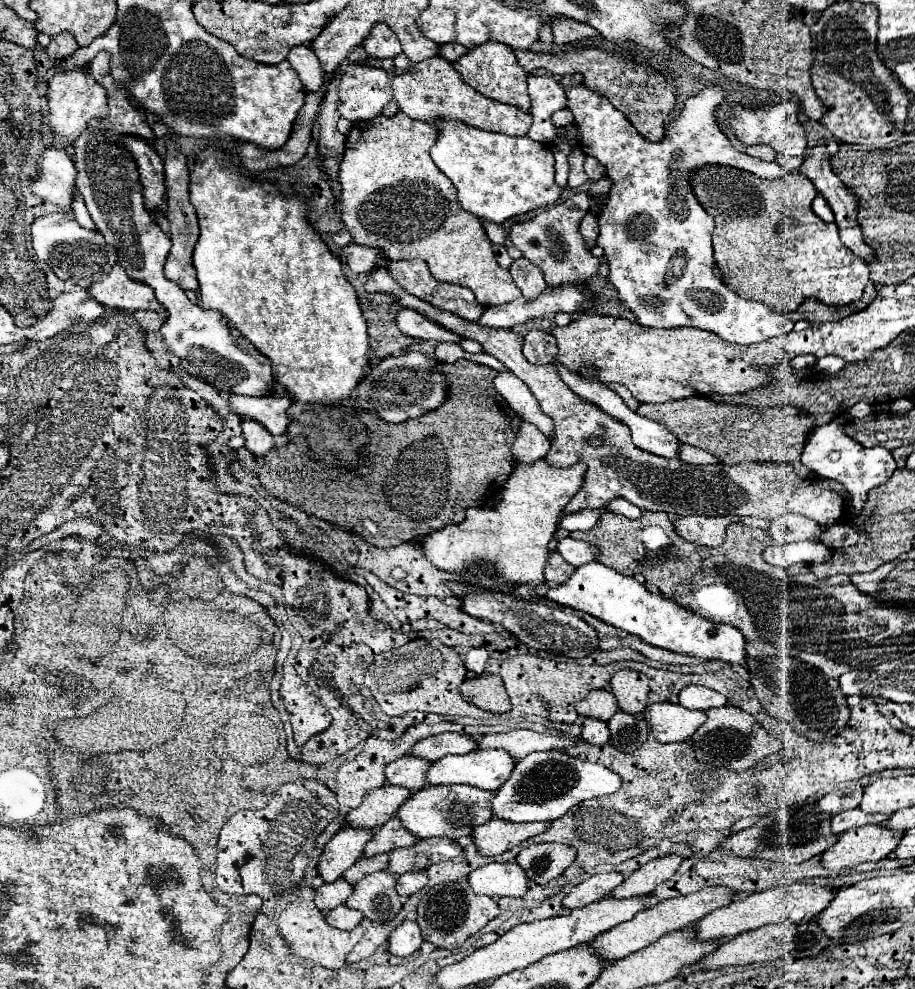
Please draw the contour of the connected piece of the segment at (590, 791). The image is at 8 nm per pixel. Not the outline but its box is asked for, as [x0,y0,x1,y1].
[492,750,622,822]

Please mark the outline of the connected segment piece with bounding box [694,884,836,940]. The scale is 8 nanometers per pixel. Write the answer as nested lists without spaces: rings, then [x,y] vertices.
[[[792,884],[792,886],[776,886],[770,890],[754,892],[746,898],[734,900],[732,904],[710,912],[700,922],[694,924],[696,932],[700,934],[700,940],[730,940],[736,934],[756,930],[766,924],[780,924],[780,922],[808,922],[816,918],[828,904],[834,900],[836,888],[832,884],[816,886],[816,884]]]

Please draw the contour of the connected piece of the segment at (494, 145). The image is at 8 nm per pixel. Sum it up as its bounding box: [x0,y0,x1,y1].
[430,120,562,224]

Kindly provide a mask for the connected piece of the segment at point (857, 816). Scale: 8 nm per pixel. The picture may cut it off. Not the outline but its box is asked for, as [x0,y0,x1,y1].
[832,808,888,834]

